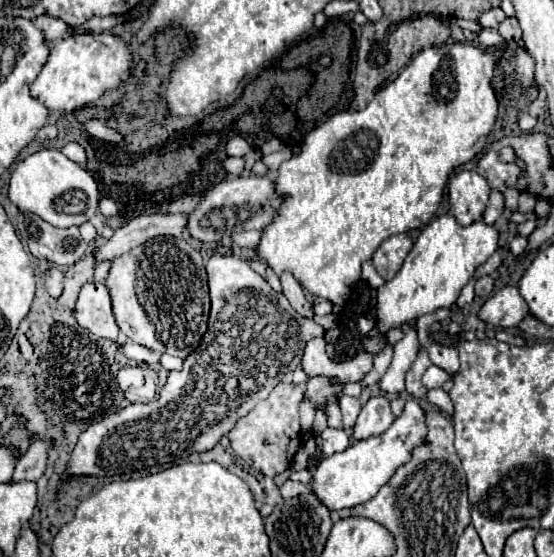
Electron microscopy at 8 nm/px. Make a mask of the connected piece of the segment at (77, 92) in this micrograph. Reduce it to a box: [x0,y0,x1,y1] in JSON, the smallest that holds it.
[30,33,134,113]

